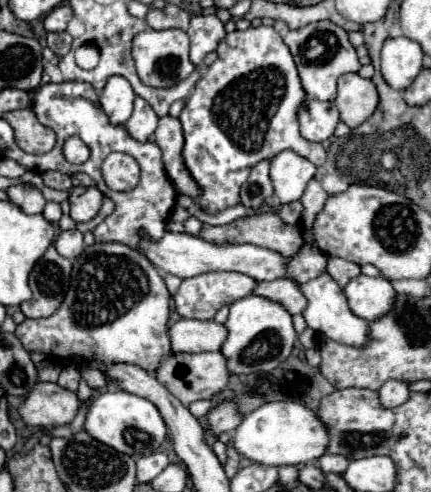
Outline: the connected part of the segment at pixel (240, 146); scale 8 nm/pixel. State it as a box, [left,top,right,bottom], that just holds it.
[180,24,326,214]

